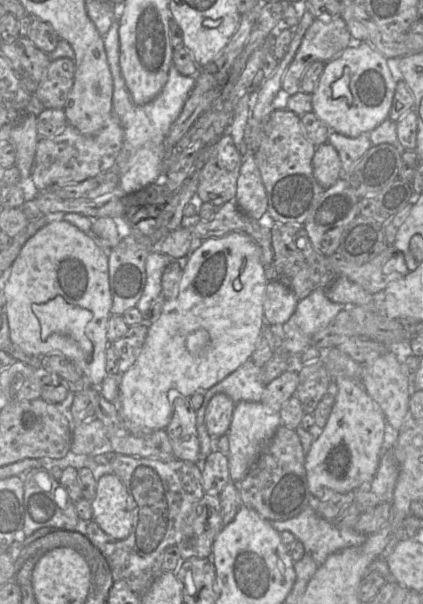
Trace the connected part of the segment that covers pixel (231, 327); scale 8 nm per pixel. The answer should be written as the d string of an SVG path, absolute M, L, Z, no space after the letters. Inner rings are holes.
M234 231L219 238L209 238L203 240L190 258L186 258L183 261L183 273L175 295L165 301L160 317L156 322L152 322L148 328L146 340L140 354L134 363L131 364L131 366L122 374L119 397L116 404L123 419L127 422L127 428L132 433L148 433L154 430L166 429L173 415L173 401L178 396L190 398L197 391L207 391L250 360L251 355L255 350L261 328L265 324L263 300L266 285L266 267L262 263L262 253L260 247L250 236L242 232ZM200 329L204 329L208 332L210 336L210 344L204 348L203 354L200 354L200 356L194 356L187 349L187 339L190 335Z

